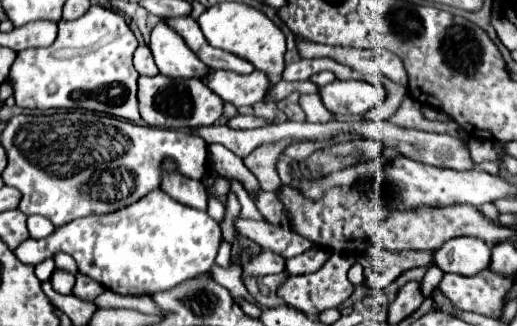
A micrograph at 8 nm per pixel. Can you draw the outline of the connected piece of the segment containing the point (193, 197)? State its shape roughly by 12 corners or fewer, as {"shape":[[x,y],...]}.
{"shape":[[164,160],[164,192],[184,206],[206,212],[208,192],[200,180],[176,178]]}

